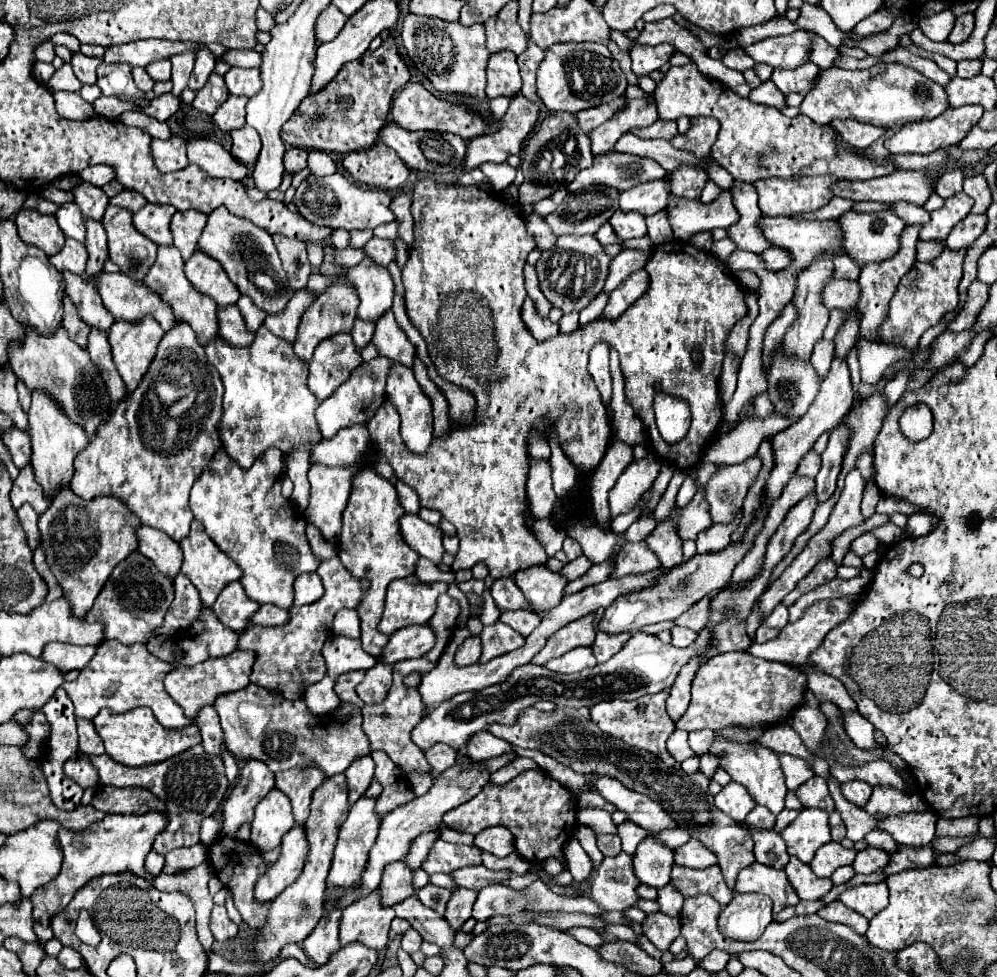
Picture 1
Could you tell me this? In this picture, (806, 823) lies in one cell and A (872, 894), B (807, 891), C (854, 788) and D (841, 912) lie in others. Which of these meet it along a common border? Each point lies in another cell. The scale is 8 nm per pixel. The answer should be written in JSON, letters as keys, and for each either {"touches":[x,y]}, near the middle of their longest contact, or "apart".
{"A":"apart","B":{"touches":[799,859]},"C":"apart","D":"apart"}

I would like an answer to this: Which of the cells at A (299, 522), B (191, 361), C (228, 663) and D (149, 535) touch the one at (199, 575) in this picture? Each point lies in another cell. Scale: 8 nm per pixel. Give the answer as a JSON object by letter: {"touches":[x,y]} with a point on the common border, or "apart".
{"A":{"touches":[219,547]},"B":{"touches":[188,532]},"C":"apart","D":{"touches":[183,556]}}

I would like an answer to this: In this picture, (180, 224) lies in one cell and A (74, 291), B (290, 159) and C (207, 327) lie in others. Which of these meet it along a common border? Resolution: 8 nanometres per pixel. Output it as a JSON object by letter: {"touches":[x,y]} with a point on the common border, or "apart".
{"A":"apart","B":"apart","C":{"touches":[179,252]}}

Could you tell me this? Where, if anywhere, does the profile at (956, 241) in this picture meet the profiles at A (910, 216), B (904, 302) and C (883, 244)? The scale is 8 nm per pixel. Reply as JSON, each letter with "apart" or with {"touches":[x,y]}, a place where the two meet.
{"A":"apart","B":{"touches":[955,249]},"C":"apart"}

